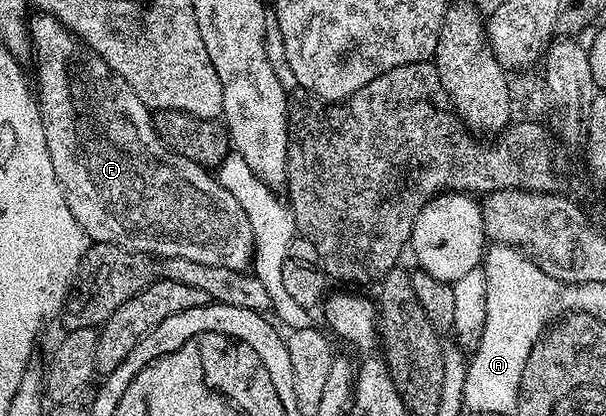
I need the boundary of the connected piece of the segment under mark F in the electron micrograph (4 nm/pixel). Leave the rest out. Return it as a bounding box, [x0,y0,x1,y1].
[28,17,255,271]

